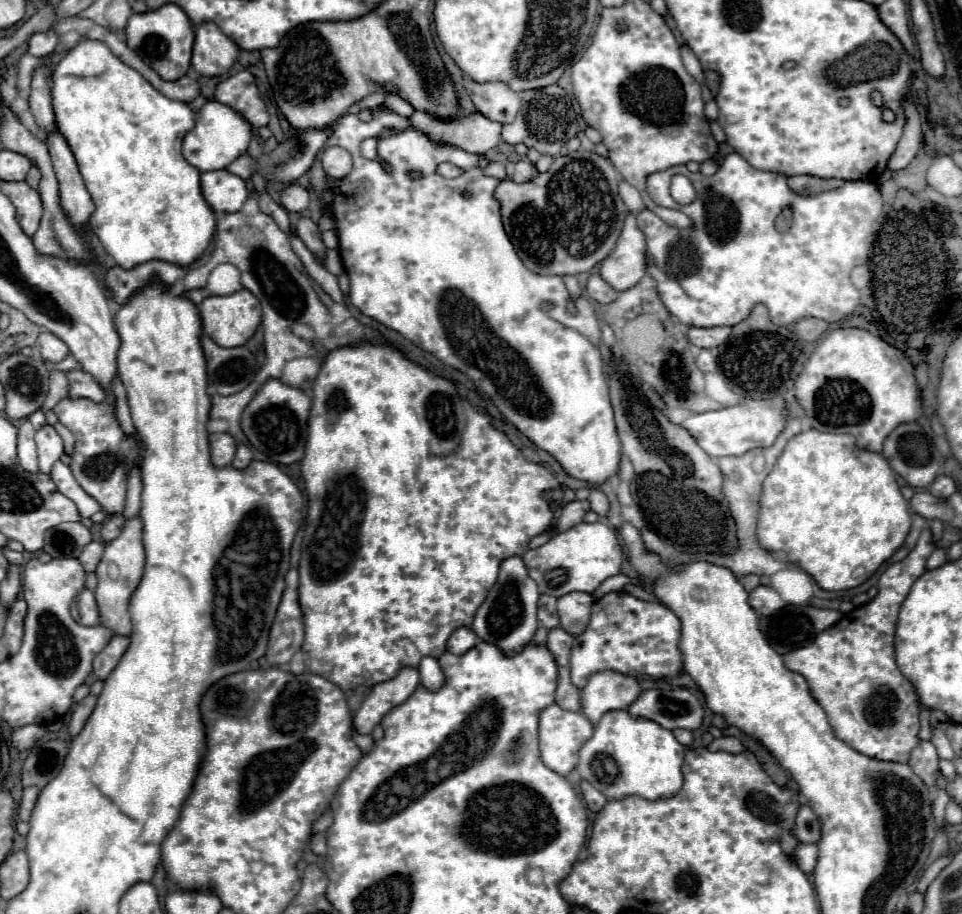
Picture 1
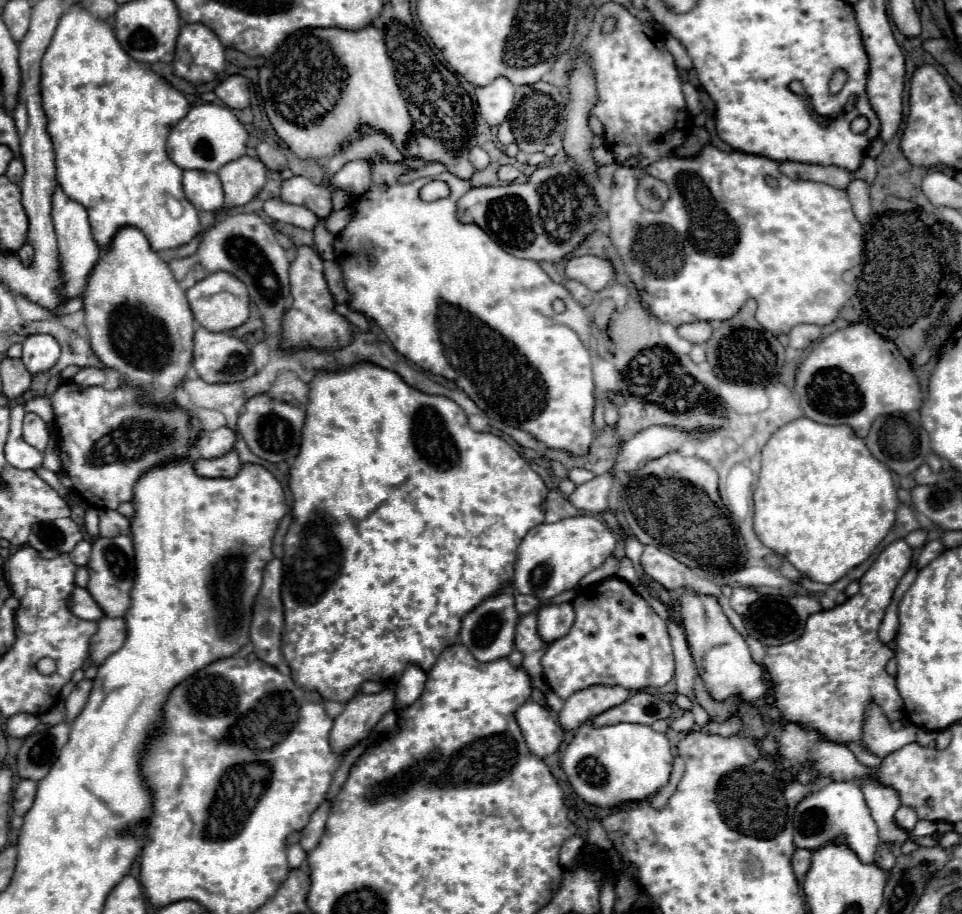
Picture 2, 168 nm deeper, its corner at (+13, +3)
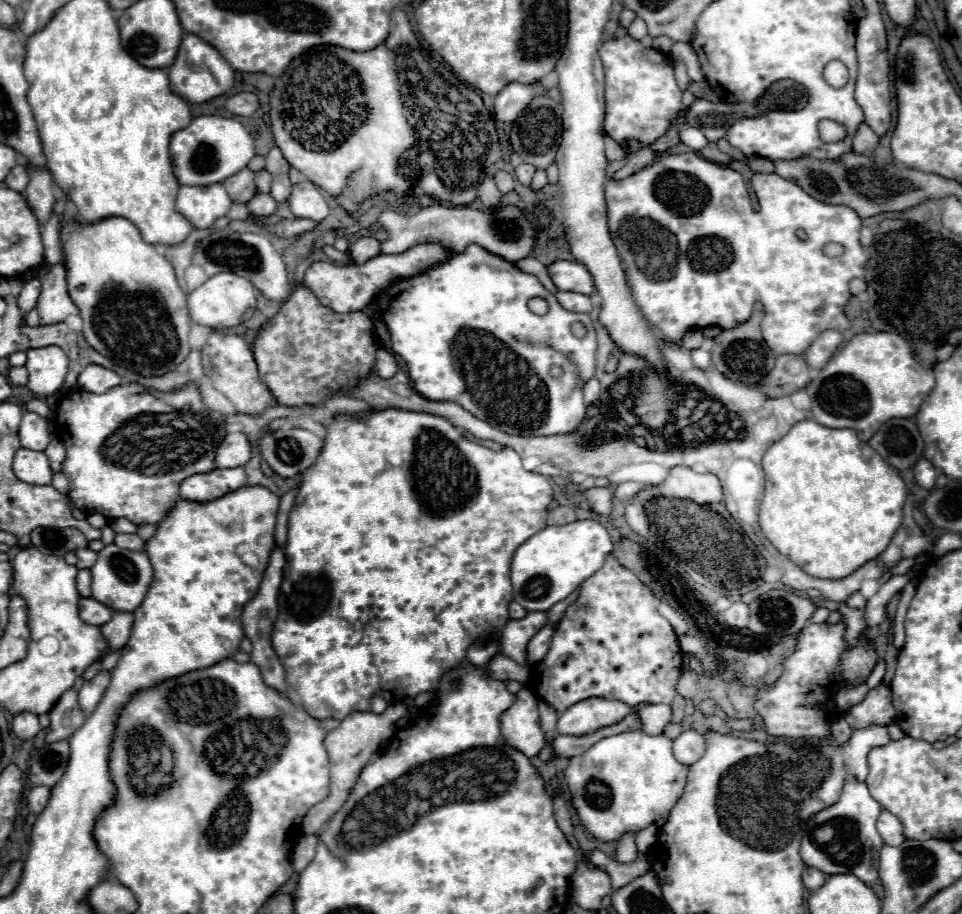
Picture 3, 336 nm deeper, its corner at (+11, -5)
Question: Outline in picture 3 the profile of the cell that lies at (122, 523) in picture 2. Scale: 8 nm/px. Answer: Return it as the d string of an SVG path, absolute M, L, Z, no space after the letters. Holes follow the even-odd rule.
M116 534L116 540L114 540L116 546L120 548L126 548L126 550L138 550L142 552L146 542L138 536L138 534Z

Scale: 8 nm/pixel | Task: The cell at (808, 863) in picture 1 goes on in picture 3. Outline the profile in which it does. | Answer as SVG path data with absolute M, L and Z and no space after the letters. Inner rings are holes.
M806 868L802 874L802 880L808 890L818 890L826 882L826 876L822 872L818 872L816 868Z

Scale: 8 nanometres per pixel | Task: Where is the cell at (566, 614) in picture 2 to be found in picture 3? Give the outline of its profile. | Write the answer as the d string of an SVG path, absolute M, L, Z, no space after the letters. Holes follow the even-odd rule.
M546 624L530 642L528 642L528 664L538 664L544 656L546 656L546 652L548 652L548 648L550 648L550 638L552 638L552 634L554 634L554 624Z

